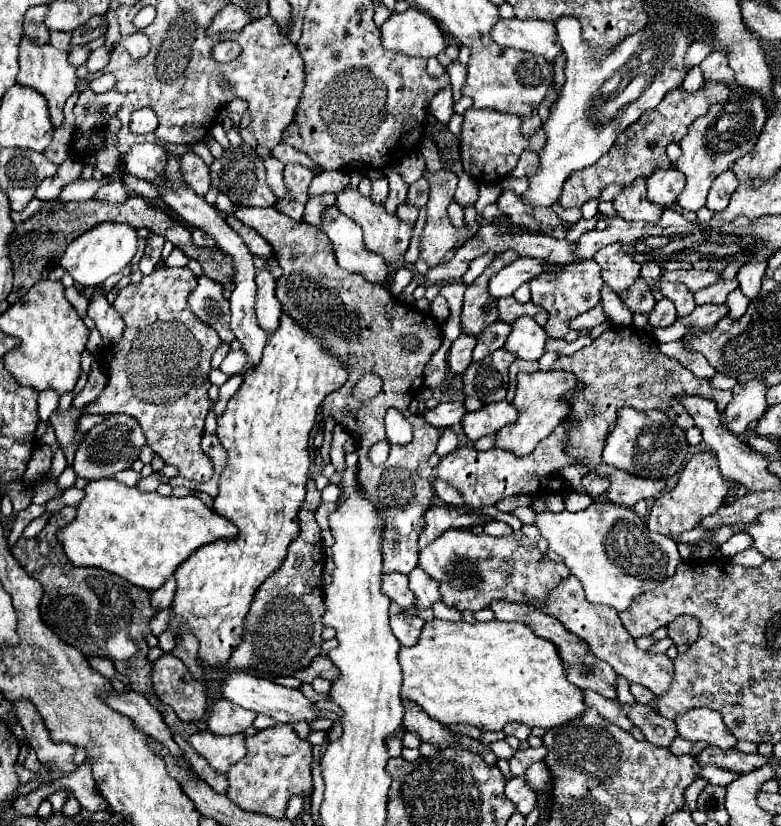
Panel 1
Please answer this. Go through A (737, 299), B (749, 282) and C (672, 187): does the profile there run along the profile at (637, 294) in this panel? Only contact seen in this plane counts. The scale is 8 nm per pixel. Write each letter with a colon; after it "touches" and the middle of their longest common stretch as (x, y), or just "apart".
A: apart
B: apart
C: apart

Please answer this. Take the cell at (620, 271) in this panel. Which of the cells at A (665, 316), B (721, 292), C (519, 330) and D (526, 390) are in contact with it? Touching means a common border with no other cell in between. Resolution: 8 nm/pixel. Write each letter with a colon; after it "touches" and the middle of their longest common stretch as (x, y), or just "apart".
A: apart
B: apart
C: apart
D: apart

